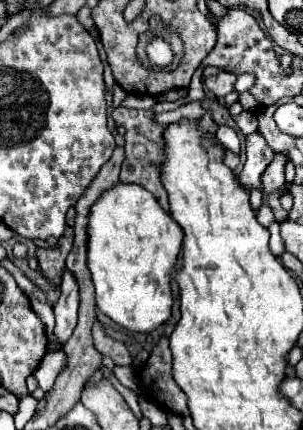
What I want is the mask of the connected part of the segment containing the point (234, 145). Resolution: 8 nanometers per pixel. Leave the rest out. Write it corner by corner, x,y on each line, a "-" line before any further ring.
222,125
222,127
218,127
216,137
218,137
218,139
226,145
226,149
230,149
234,155
240,155
240,141
238,141
238,135
234,133
234,129

